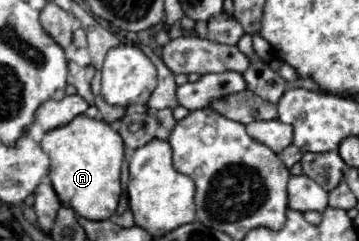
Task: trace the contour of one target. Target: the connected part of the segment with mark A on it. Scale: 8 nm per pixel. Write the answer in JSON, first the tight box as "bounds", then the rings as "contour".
{"bounds":[40,115,124,221],"contour":[[[78,115],[68,125],[48,131],[40,145],[50,155],[48,177],[64,205],[92,221],[110,219],[116,213],[122,195],[120,171],[124,161],[124,141],[106,121]]]}

